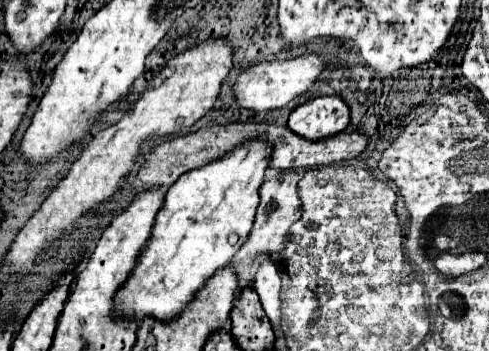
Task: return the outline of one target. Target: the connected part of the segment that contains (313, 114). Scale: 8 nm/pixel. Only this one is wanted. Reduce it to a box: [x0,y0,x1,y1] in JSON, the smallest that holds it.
[288,95,350,141]

